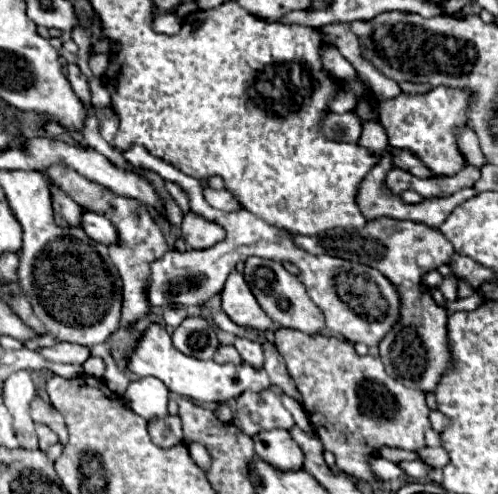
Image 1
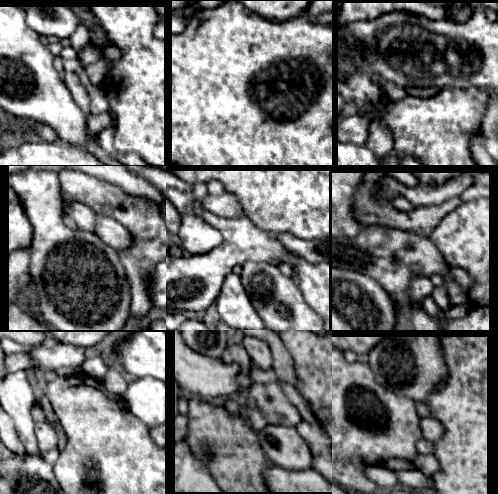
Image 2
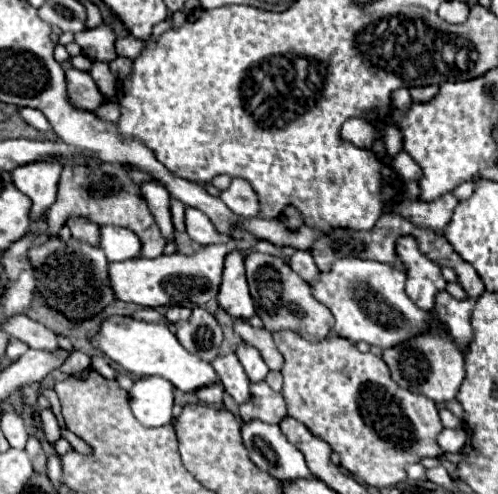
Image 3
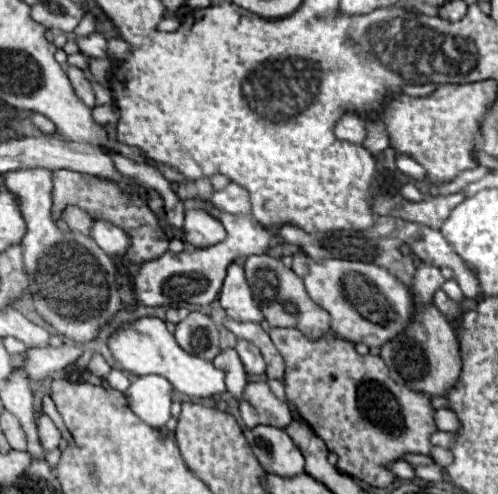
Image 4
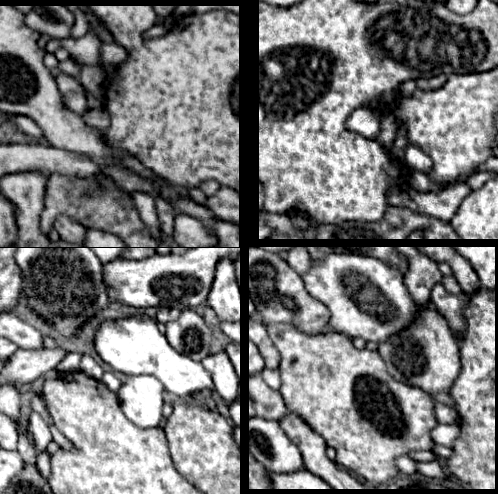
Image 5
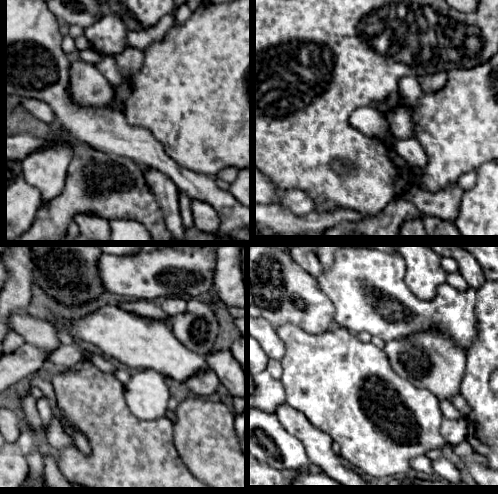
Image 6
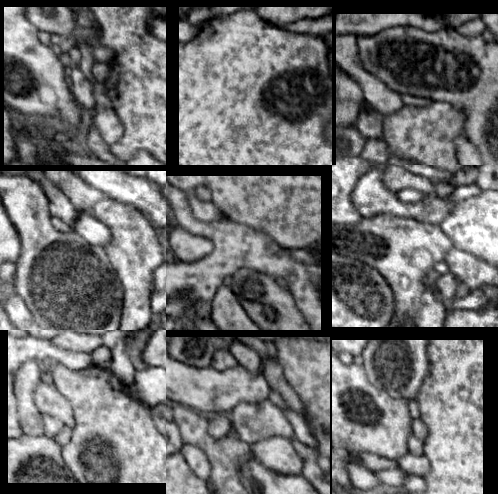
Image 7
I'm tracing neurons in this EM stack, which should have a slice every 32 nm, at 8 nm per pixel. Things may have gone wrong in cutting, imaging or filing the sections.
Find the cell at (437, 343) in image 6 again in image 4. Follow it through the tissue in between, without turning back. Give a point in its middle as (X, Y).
(428, 359)

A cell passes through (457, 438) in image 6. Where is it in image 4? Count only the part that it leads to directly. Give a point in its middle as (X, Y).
(445, 440)

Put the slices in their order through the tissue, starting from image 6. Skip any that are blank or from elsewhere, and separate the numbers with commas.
6, 3, 5, 4, 2, 1, 7

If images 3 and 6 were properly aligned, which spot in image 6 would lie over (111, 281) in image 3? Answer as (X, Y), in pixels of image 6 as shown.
(106, 274)

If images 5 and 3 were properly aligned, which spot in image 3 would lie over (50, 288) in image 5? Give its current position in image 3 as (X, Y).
(60, 287)

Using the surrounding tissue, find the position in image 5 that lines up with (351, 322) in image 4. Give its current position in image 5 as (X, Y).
(348, 317)

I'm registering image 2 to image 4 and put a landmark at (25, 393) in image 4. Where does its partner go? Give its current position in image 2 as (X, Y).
(24, 395)

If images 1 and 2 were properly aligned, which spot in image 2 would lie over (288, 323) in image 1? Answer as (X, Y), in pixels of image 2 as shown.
(285, 329)

